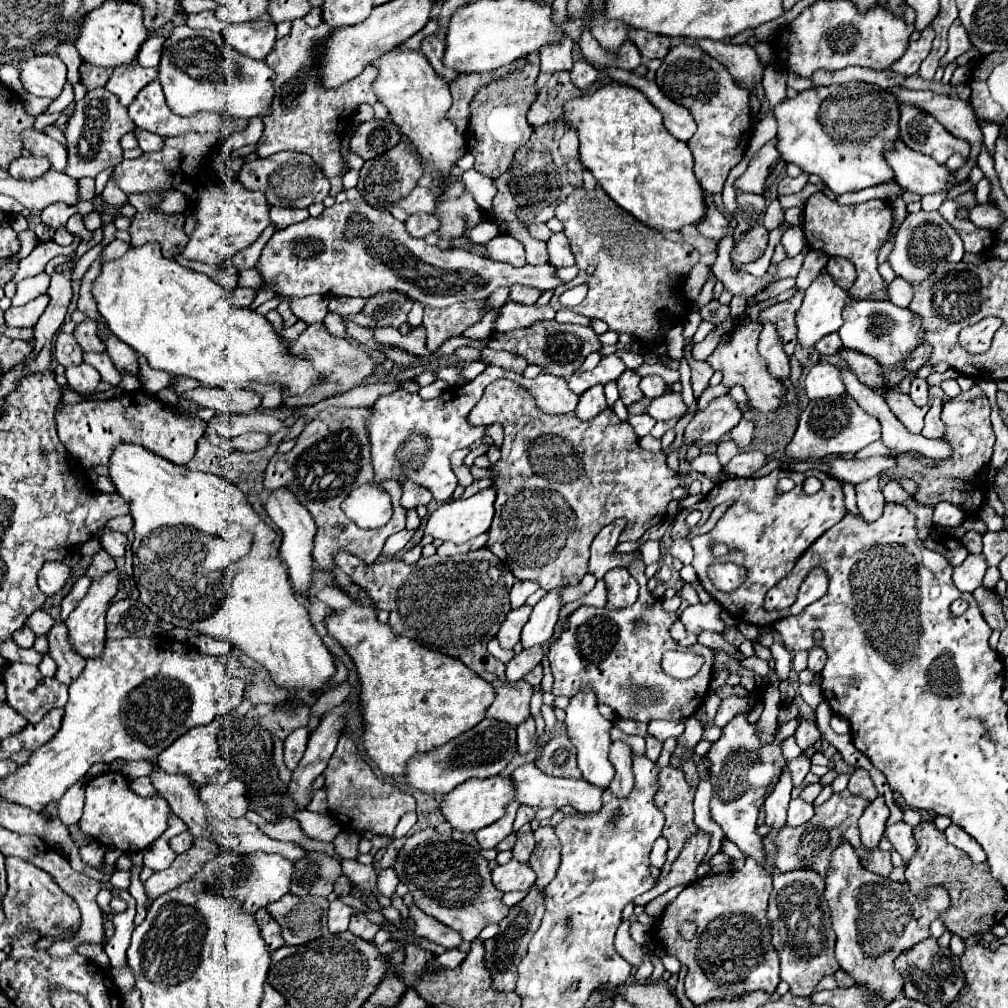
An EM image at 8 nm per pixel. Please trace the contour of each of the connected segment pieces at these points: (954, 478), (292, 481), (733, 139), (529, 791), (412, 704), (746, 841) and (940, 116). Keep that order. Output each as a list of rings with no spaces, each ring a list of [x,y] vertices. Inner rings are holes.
[[[974,385],[970,391],[960,393],[960,397],[952,399],[942,409],[942,421],[946,423],[946,441],[954,447],[954,455],[950,459],[938,461],[936,467],[924,467],[918,461],[916,453],[902,453],[898,455],[898,467],[888,471],[888,477],[900,475],[898,471],[904,471],[904,477],[914,479],[920,485],[920,491],[914,495],[914,499],[920,505],[938,505],[942,501],[948,501],[952,505],[958,505],[966,513],[976,511],[986,497],[988,483],[986,483],[986,465],[992,459],[992,447],[994,447],[994,429],[990,423],[990,403],[984,391]]]
[[[326,407],[304,427],[292,451],[284,455],[276,453],[270,459],[270,465],[264,475],[266,491],[272,493],[278,487],[288,487],[314,517],[318,527],[314,559],[322,569],[334,567],[334,553],[338,549],[346,549],[366,563],[376,561],[378,555],[382,553],[386,539],[402,531],[406,523],[406,509],[400,505],[402,491],[398,481],[382,481],[382,487],[392,495],[392,503],[394,503],[392,527],[388,525],[372,531],[358,529],[358,525],[354,525],[348,517],[344,517],[344,511],[340,509],[340,503],[348,497],[348,493],[354,487],[374,479],[374,467],[370,461],[370,439],[366,429],[368,417],[370,417],[370,407],[354,407],[354,409]]]
[[[680,43],[670,49],[660,69],[656,71],[656,83],[678,105],[692,111],[692,117],[698,125],[696,133],[688,141],[688,147],[694,155],[694,175],[700,187],[708,195],[722,193],[730,169],[736,163],[740,163],[746,145],[750,141],[752,133],[752,111],[748,103],[750,91],[738,85],[720,61],[714,61],[698,45],[686,45],[686,43]],[[742,133],[744,133],[744,149],[742,149]]]
[[[526,763],[520,765],[512,771],[510,779],[514,781],[514,797],[518,803],[522,805],[530,805],[530,807],[558,807],[562,809],[564,805],[572,805],[576,811],[580,813],[598,813],[598,809],[602,807],[602,793],[604,789],[598,789],[596,785],[590,785],[584,779],[558,779],[558,777],[548,777],[544,773],[540,773],[540,769],[534,763]]]
[[[360,589],[358,597],[352,601],[350,607],[342,611],[334,611],[326,617],[328,633],[344,647],[344,651],[352,657],[358,681],[360,681],[360,713],[364,719],[364,733],[362,745],[368,757],[380,767],[386,777],[404,775],[406,761],[416,755],[418,751],[428,751],[446,741],[458,737],[460,733],[472,729],[484,719],[486,709],[494,701],[494,689],[488,681],[478,677],[472,669],[468,669],[462,661],[452,659],[438,651],[428,651],[426,647],[410,641],[408,637],[396,635],[390,625],[384,625],[376,619],[376,605],[372,597]]]
[[[746,715],[734,717],[726,727],[722,737],[712,743],[706,759],[712,761],[712,783],[714,795],[710,801],[712,819],[722,827],[726,839],[734,841],[740,851],[748,857],[754,857],[762,869],[766,867],[766,853],[762,853],[762,837],[756,833],[758,807],[770,795],[770,789],[778,783],[786,759],[780,749],[780,741],[762,745],[756,735],[756,725],[748,723]]]
[[[890,87],[888,91],[896,97],[896,101],[898,101],[900,105],[902,105],[902,103],[904,103],[904,105],[914,105],[914,107],[922,109],[924,113],[932,113],[932,117],[934,117],[938,123],[942,123],[952,135],[956,135],[956,137],[960,137],[960,139],[966,139],[966,141],[972,145],[972,153],[970,153],[968,163],[966,163],[964,167],[960,167],[960,169],[954,171],[954,175],[958,177],[958,181],[966,181],[968,175],[970,175],[970,169],[976,165],[976,157],[978,157],[980,147],[982,147],[982,131],[980,131],[980,127],[978,127],[978,123],[976,123],[976,117],[974,117],[974,111],[972,111],[970,103],[966,103],[966,101],[962,101],[962,99],[948,97],[948,95],[938,95],[938,93],[932,93],[932,91],[910,91],[910,89],[904,89],[904,87]]]

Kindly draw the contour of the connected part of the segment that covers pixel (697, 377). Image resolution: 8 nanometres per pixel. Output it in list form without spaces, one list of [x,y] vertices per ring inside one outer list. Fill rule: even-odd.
[[[690,343],[690,345],[684,347],[684,357],[686,357],[686,361],[688,361],[690,369],[692,369],[692,387],[694,387],[694,397],[698,399],[700,393],[708,387],[708,381],[710,381],[714,369],[710,367],[708,361],[696,361],[696,359],[692,359],[692,347],[694,347],[694,343]]]

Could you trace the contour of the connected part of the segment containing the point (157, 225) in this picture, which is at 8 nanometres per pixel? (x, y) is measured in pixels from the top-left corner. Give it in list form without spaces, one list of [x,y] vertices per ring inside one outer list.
[[[136,213],[134,221],[128,229],[132,237],[132,245],[144,245],[148,241],[158,241],[162,247],[162,255],[172,259],[176,257],[188,243],[184,233],[184,215],[164,215],[164,213]]]

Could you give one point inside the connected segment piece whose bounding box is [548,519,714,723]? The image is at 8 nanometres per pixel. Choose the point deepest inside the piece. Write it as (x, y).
(609, 651)

